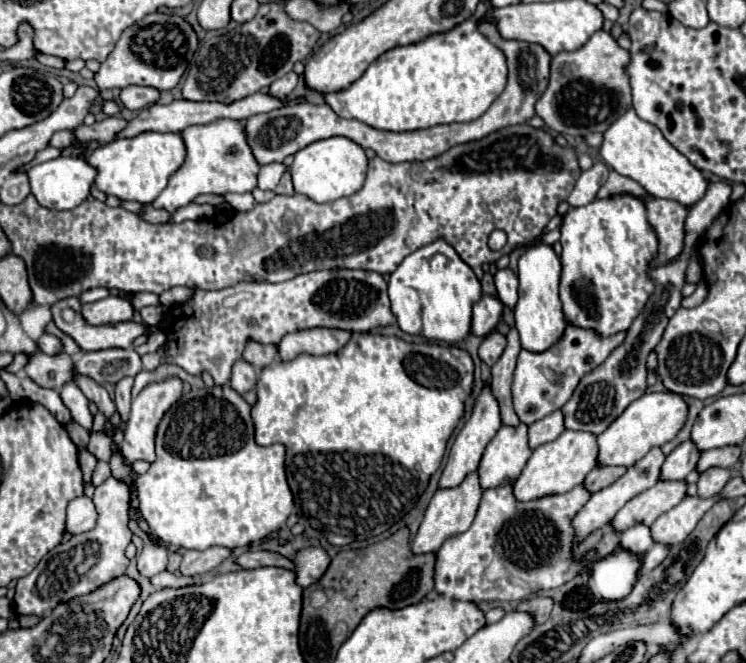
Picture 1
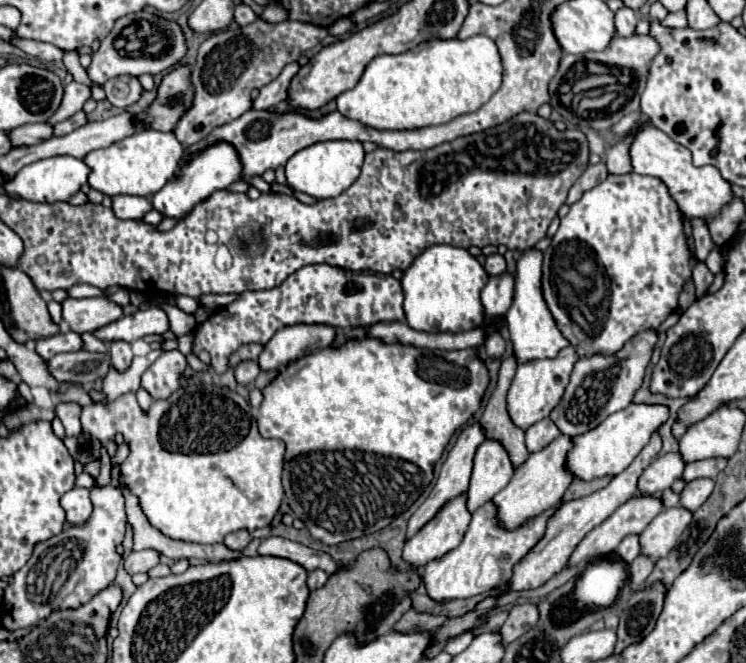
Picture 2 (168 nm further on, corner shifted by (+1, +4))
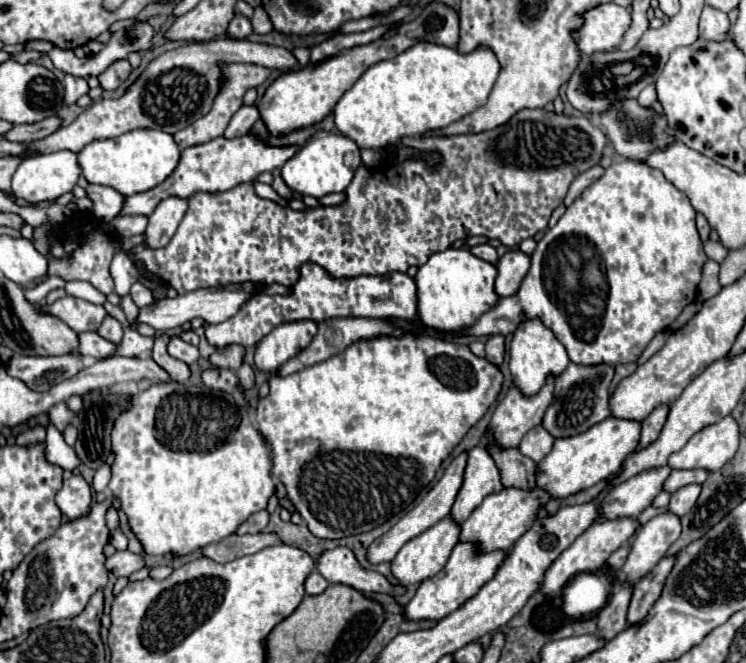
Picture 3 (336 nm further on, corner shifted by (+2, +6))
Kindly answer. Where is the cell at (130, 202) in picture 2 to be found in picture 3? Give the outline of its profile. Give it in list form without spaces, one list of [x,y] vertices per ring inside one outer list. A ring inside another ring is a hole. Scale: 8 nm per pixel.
[[[89,184],[87,186],[87,196],[93,200],[93,214],[101,222],[111,222],[121,214],[121,208],[125,204],[125,196],[119,192],[113,192],[113,188]]]

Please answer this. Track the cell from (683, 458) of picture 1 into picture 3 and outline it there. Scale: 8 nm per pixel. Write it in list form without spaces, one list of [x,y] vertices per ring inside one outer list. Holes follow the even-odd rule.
[[[649,468],[637,476],[615,486],[601,506],[599,520],[613,520],[621,516],[639,516],[663,490],[665,480],[669,478],[671,468]]]

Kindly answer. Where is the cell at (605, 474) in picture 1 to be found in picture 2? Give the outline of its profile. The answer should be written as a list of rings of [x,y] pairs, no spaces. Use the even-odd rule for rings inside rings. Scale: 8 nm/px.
[[[604,476],[604,478],[594,478],[594,480],[590,480],[590,482],[574,480],[574,482],[568,486],[568,490],[564,492],[562,500],[564,500],[564,502],[568,502],[568,500],[574,500],[574,498],[588,496],[588,494],[592,494],[592,492],[596,492],[596,490],[604,488],[604,486],[606,486],[610,480],[612,480],[610,476]]]

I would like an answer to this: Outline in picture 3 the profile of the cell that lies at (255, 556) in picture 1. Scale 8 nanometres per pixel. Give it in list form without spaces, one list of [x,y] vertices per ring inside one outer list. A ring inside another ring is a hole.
[[[333,548],[321,552],[317,558],[317,570],[329,584],[347,584],[361,592],[387,592],[387,594],[403,594],[403,588],[395,588],[387,582],[385,576],[373,570],[365,570],[355,554],[349,548]]]

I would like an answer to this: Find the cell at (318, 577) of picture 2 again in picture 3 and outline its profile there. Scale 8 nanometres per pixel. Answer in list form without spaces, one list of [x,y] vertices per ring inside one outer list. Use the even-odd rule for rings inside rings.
[[[313,570],[313,572],[307,576],[307,580],[305,580],[305,592],[307,592],[307,594],[321,594],[327,586],[329,586],[329,582],[327,582],[317,570]]]

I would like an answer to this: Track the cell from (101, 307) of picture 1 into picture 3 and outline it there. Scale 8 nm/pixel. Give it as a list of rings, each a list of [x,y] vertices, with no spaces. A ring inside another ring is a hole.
[[[65,296],[65,298],[57,300],[51,306],[43,304],[41,310],[47,312],[47,314],[53,314],[57,318],[61,318],[75,332],[99,330],[101,322],[107,316],[107,312],[105,312],[103,306],[97,306],[97,304],[91,304],[87,300],[79,300],[79,298],[73,298],[73,296]]]

